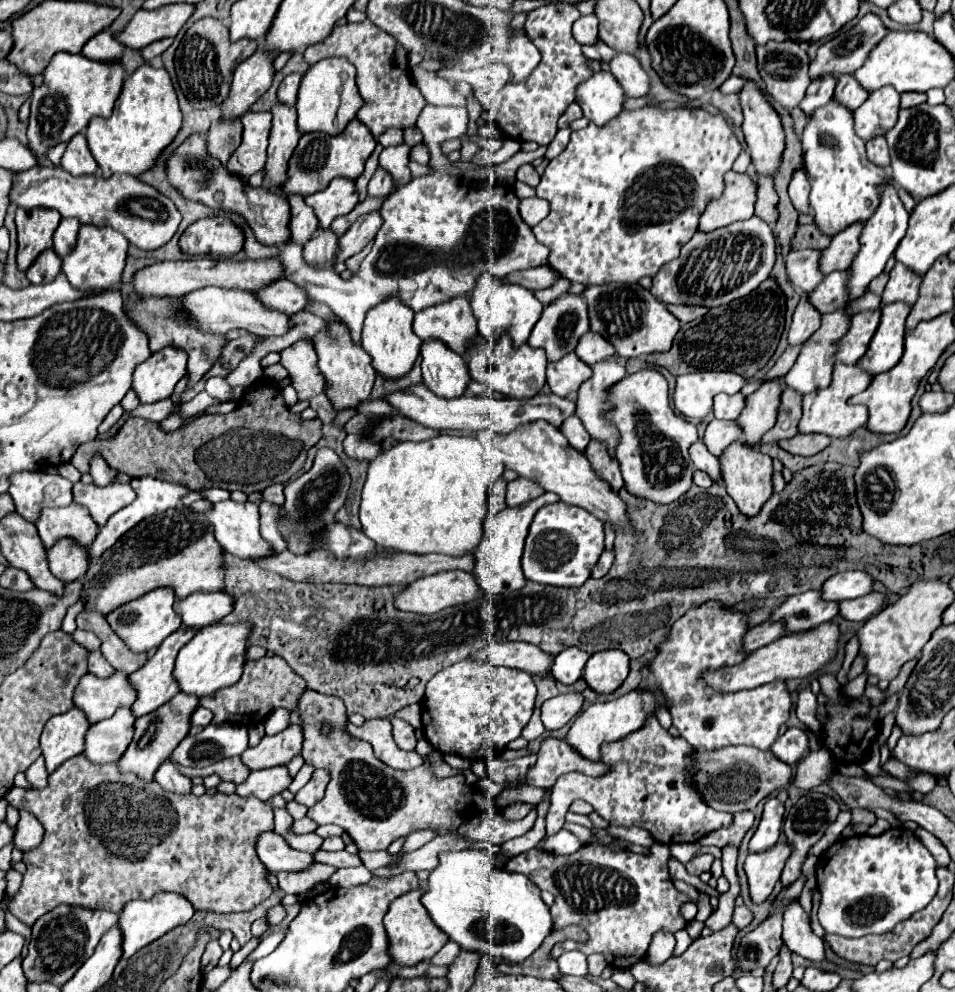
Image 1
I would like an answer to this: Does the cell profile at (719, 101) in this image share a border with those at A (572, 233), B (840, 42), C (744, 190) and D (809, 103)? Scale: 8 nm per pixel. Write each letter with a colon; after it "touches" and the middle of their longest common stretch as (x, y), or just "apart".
A: touches (727, 119)
B: apart
C: apart
D: apart

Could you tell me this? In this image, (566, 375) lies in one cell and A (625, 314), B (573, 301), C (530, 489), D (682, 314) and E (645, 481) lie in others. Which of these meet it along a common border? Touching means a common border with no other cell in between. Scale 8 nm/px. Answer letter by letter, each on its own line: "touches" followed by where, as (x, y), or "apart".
A: apart
B: touches (561, 356)
C: apart
D: apart
E: apart

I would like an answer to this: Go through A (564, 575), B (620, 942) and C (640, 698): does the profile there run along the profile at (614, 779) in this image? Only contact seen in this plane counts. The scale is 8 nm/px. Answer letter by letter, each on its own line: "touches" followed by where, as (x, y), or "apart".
A: apart
B: touches (662, 843)
C: touches (623, 736)

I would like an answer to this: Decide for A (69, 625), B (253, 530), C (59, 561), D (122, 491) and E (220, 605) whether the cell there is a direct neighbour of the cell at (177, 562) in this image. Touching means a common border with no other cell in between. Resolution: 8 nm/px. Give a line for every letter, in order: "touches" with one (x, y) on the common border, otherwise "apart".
A: touches (83, 604)
B: touches (212, 532)
C: touches (87, 569)
D: apart
E: touches (200, 592)

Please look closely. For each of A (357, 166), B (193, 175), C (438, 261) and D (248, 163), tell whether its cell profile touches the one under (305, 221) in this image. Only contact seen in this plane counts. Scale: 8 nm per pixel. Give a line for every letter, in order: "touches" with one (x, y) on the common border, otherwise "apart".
A: touches (296, 194)
B: touches (288, 218)
C: touches (295, 243)
D: apart

